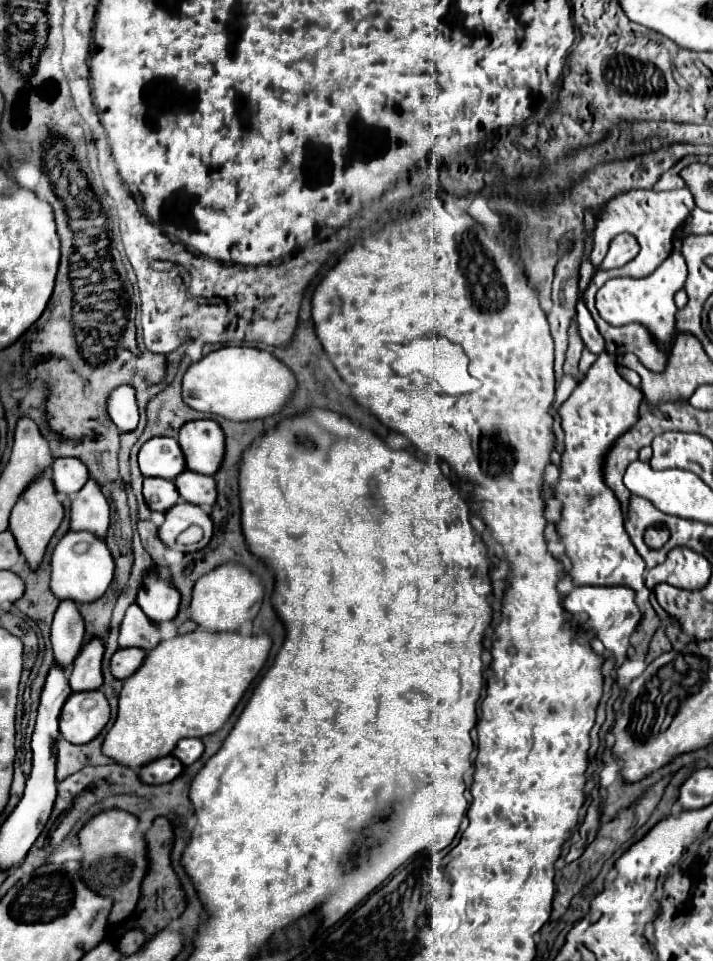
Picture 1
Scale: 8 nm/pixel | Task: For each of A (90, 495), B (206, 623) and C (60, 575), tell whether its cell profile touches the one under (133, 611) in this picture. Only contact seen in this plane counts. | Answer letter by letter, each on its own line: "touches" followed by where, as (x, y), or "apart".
A: apart
B: apart
C: apart

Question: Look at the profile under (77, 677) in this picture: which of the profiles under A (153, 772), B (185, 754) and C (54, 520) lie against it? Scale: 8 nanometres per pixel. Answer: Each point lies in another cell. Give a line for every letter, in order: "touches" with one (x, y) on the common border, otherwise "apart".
A: apart
B: apart
C: apart

